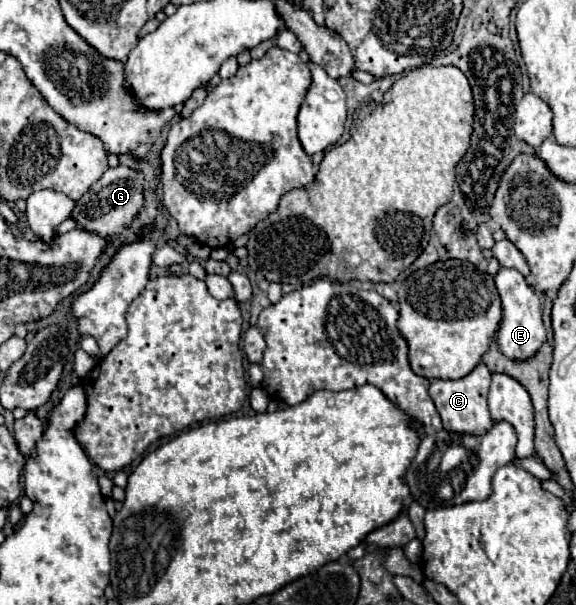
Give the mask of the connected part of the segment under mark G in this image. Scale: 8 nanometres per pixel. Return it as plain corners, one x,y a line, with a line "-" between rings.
117,166
109,168
77,202
71,212
71,218
77,222
77,228
85,232
95,232
101,238
121,232
125,226
131,224
133,216
143,206
143,174
133,172
131,168

